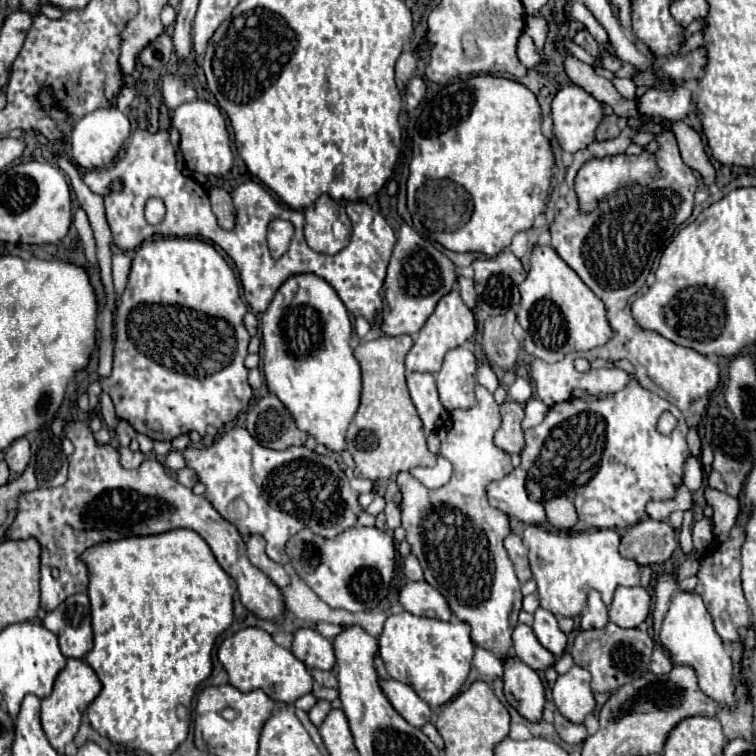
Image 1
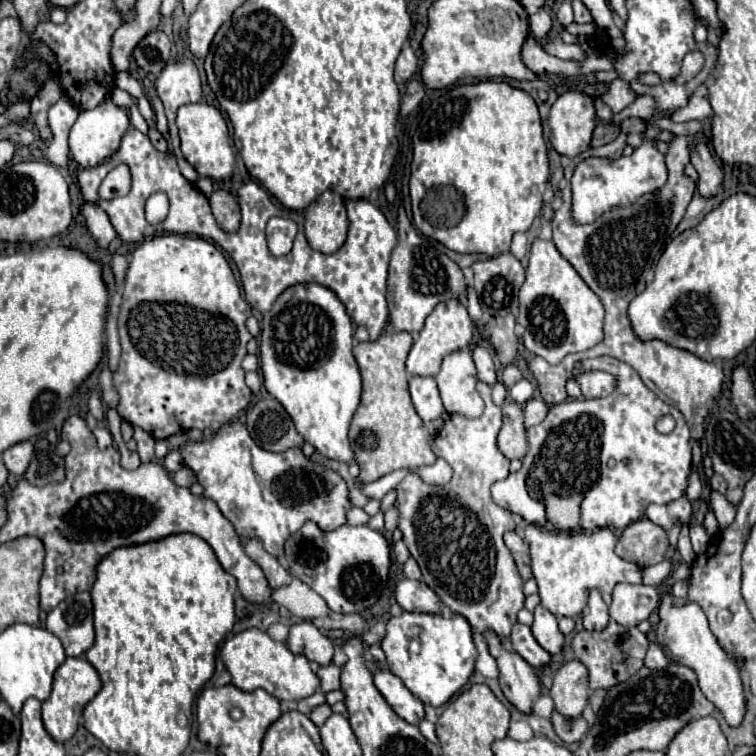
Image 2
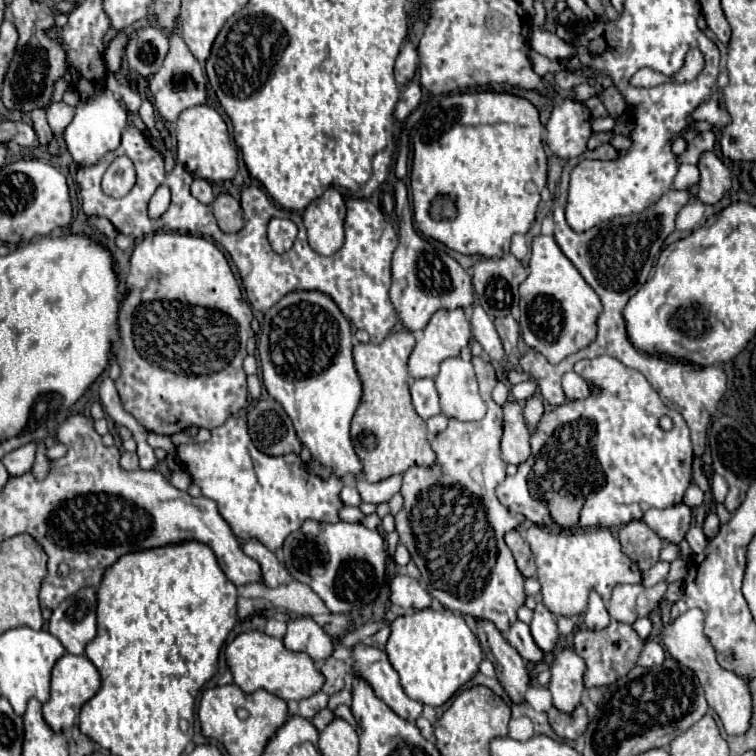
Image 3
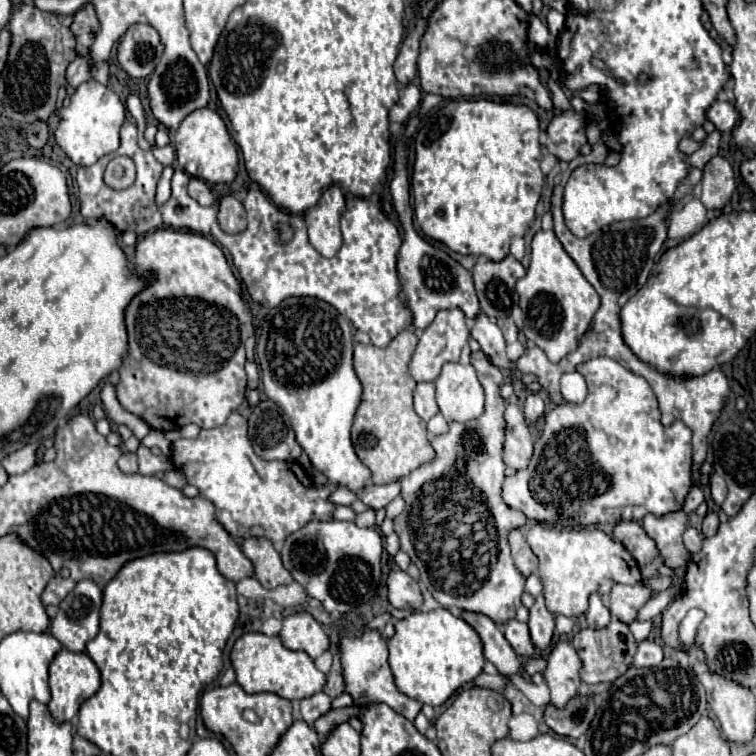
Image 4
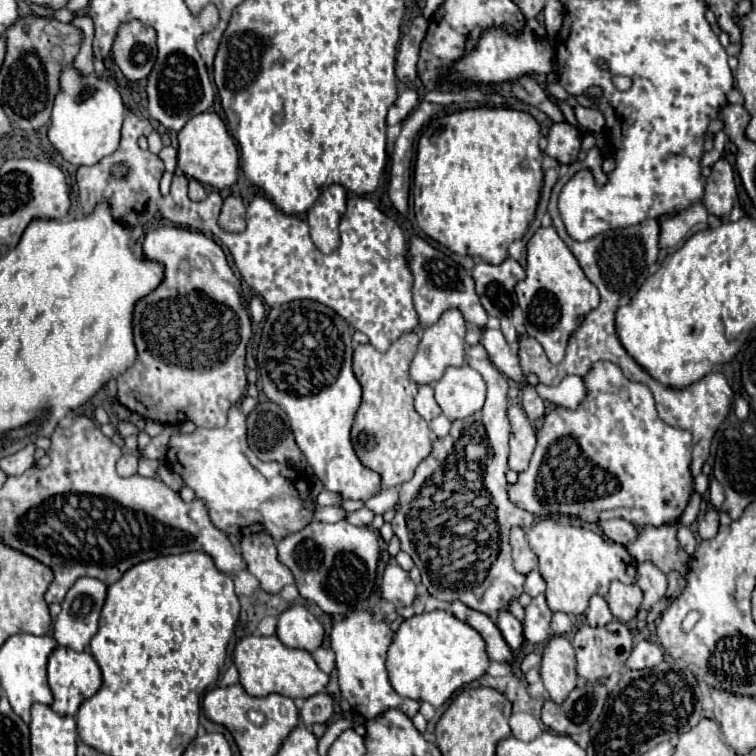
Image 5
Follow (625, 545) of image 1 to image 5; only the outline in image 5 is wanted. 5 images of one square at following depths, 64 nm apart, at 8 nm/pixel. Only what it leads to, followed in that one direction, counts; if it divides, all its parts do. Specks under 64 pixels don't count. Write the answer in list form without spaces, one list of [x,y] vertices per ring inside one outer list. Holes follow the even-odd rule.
[[[622,518],[596,520],[594,524],[600,528],[600,532],[602,532],[604,536],[608,536],[610,540],[614,540],[614,542],[618,542],[618,544],[628,544],[628,542],[632,542],[632,540],[638,536],[634,524],[630,524],[630,522],[622,520]]]

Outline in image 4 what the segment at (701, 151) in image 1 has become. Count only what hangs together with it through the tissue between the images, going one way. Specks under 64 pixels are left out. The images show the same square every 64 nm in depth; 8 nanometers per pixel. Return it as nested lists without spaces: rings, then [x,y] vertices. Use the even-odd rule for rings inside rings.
[[[714,156],[702,176],[702,204],[712,210],[722,210],[736,188],[734,172],[730,162],[722,156]]]

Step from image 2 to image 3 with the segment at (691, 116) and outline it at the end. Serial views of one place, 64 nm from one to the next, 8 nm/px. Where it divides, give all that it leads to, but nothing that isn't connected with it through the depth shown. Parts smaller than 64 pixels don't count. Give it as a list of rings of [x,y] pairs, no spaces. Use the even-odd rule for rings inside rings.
[[[712,98],[710,102],[706,102],[706,106],[700,106],[698,114],[694,114],[694,118],[706,120],[712,126],[718,126],[718,128],[724,128],[724,126],[730,124],[730,114],[720,106],[718,98]]]

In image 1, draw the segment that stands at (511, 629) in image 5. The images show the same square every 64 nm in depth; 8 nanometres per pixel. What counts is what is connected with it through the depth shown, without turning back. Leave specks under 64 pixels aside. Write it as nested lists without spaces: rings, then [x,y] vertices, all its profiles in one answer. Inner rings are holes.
[[[518,624],[512,634],[512,646],[516,656],[526,662],[532,670],[544,670],[554,664],[554,656],[538,642],[532,628],[526,624]]]

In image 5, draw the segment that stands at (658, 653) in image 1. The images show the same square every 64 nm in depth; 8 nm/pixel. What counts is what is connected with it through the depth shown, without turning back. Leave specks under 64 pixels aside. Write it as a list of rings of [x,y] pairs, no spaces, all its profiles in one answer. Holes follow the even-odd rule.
[[[640,640],[640,642],[634,646],[630,658],[626,660],[626,668],[628,668],[628,670],[654,668],[654,666],[658,666],[662,660],[664,660],[664,652],[662,652],[662,648],[660,648],[658,644],[652,644],[652,642],[648,642],[648,640]]]

